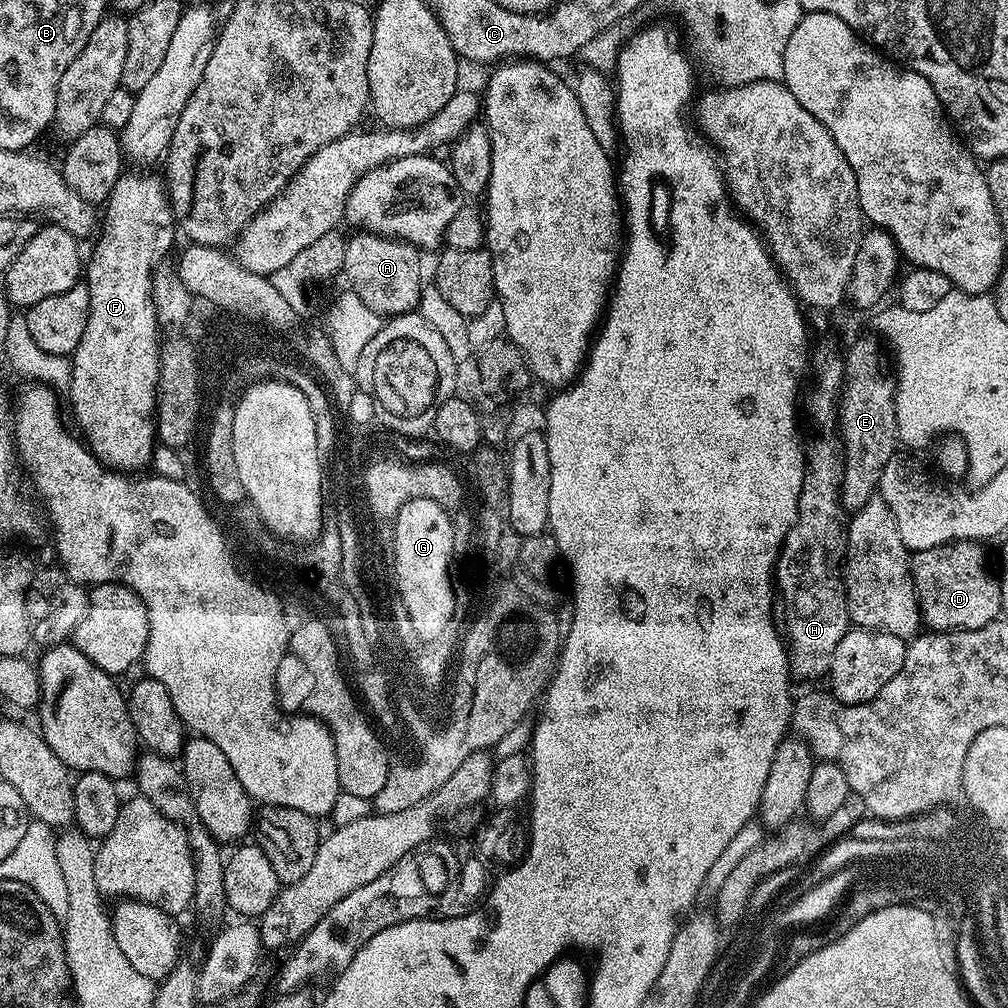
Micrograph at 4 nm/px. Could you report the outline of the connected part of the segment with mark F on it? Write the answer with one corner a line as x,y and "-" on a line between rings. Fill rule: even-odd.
125,171
118,178
118,182
113,186
112,192
108,195
106,209
108,208
108,225
104,228
104,233
100,236
100,241
96,244
96,249
92,252
92,257
86,260
86,283
90,294
90,314
86,322
86,330
82,334
82,342
78,342
75,352
70,357
72,365
72,381
66,386
72,398
72,412
76,415
78,423
84,427
84,432
88,435
86,439
87,447
93,456
101,464
112,470
144,470
149,467
154,456
154,449
157,447
157,393
160,386
160,350
161,329
156,323
156,307
152,297
152,274
153,271
161,267
164,255
172,248
172,243
178,237
178,221
172,214
172,201
169,200
166,191
166,184
159,175
151,176
148,172
128,172

